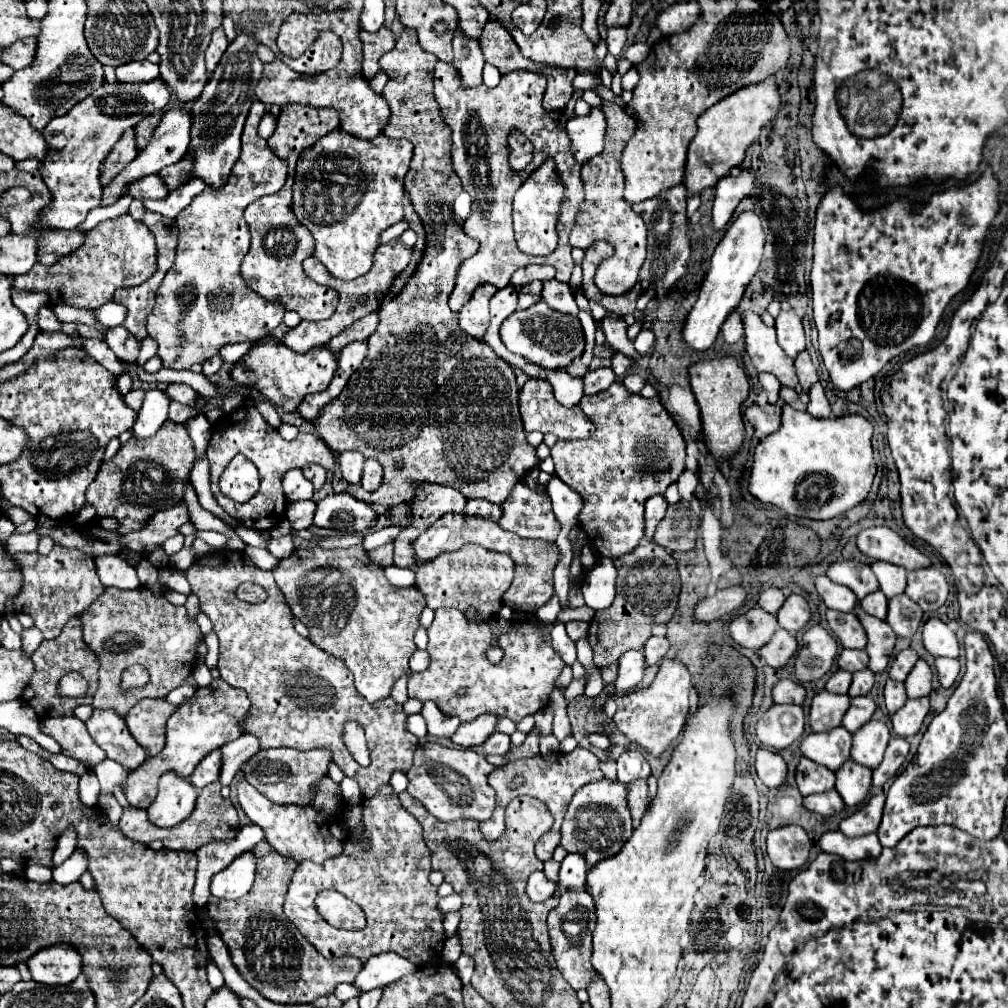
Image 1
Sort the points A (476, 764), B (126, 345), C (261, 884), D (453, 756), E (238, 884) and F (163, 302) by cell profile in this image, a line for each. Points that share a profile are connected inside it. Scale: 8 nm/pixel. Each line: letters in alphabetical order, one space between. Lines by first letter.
A D
B
C
E
F

